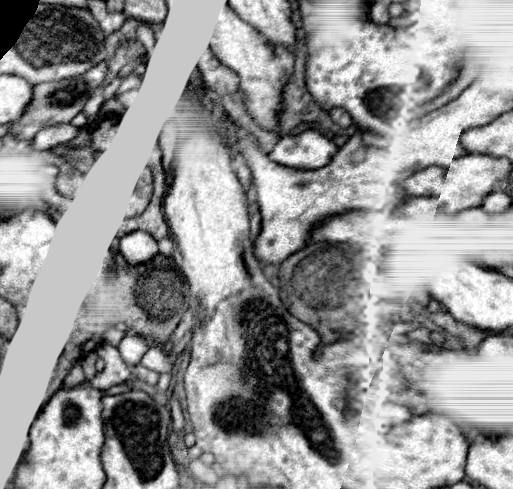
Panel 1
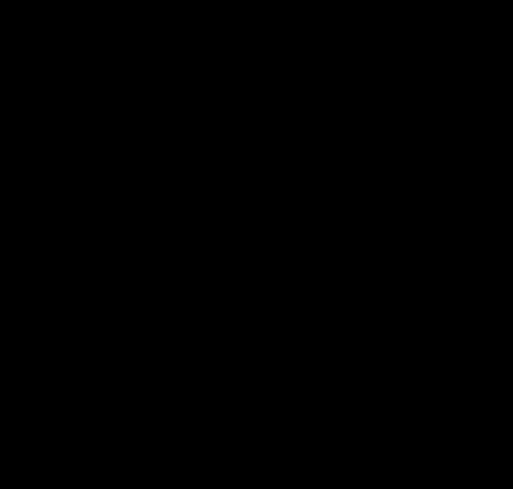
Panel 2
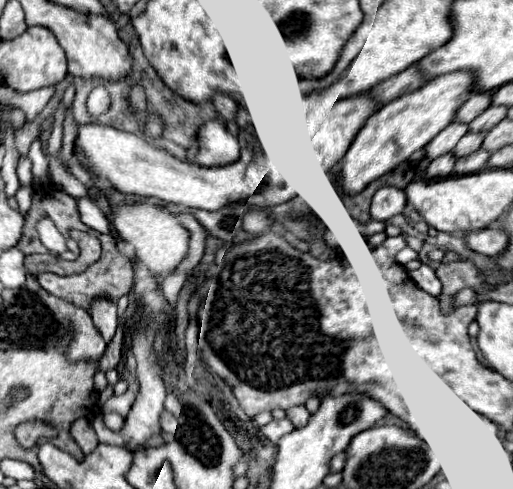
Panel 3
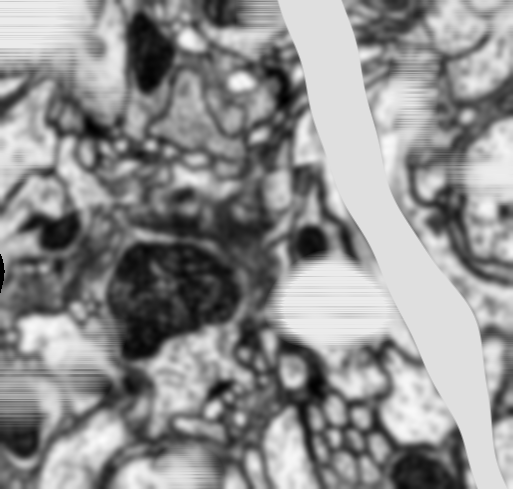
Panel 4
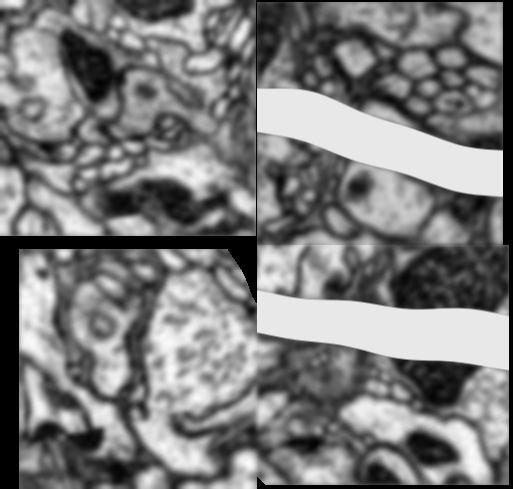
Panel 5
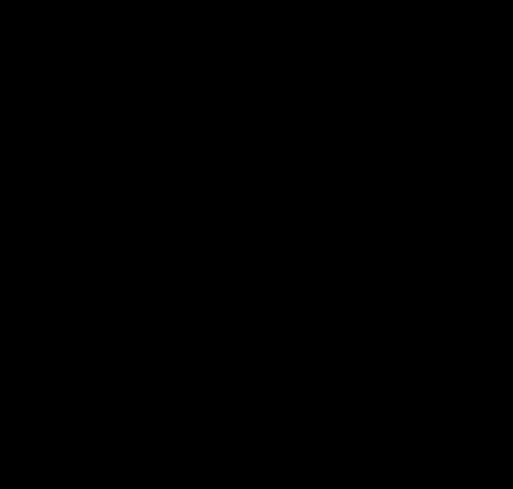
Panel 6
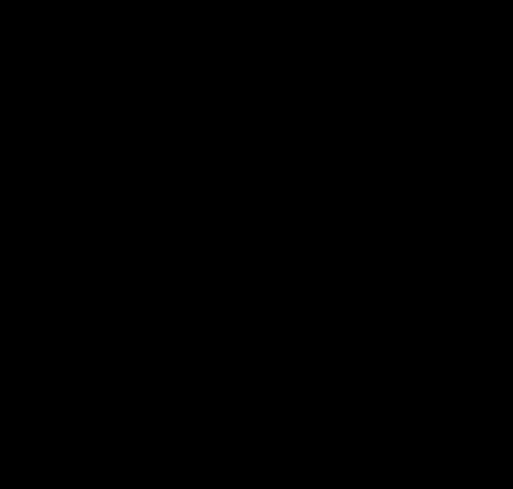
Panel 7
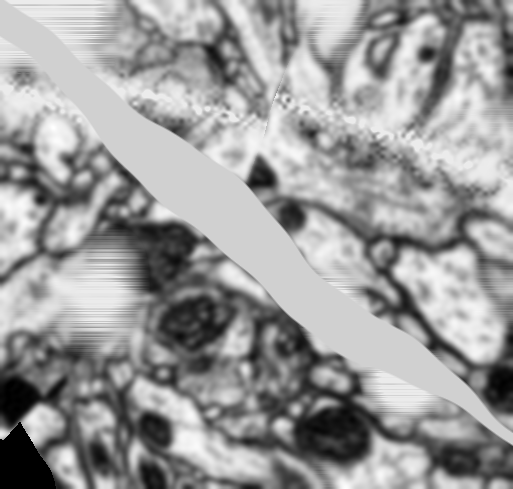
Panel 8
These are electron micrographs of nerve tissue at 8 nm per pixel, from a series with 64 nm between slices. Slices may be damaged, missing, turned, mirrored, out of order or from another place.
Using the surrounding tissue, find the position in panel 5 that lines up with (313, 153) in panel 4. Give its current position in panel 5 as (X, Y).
(39, 339)

